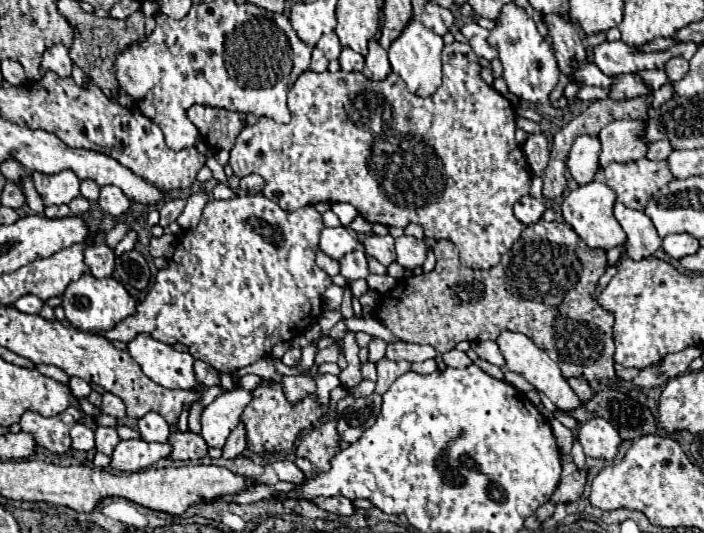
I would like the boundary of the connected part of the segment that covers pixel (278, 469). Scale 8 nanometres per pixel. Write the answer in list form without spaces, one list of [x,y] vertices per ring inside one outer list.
[[[276,460],[270,464],[274,468],[274,472],[278,474],[280,480],[286,480],[286,482],[294,482],[294,484],[300,484],[300,480],[304,480],[304,474],[298,470],[298,466],[290,460]]]

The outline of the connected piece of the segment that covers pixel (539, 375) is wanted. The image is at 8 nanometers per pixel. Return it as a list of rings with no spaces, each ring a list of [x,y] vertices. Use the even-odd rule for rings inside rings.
[[[502,332],[500,338],[496,340],[496,344],[508,362],[508,370],[524,376],[536,390],[544,392],[560,410],[572,412],[578,406],[582,406],[582,400],[576,396],[576,392],[572,392],[568,380],[560,374],[560,366],[554,360],[550,360],[550,356],[544,350],[540,350],[528,336],[514,334],[514,332]]]

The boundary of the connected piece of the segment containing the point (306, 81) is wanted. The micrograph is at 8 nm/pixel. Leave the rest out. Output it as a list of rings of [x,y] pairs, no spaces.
[[[460,42],[448,44],[442,50],[442,72],[444,72],[444,76],[442,76],[440,88],[432,96],[422,98],[422,96],[410,94],[404,80],[400,80],[400,76],[396,76],[394,72],[390,72],[380,82],[370,82],[362,72],[338,70],[336,74],[332,74],[332,72],[318,74],[318,72],[306,70],[298,76],[298,80],[294,82],[294,86],[288,92],[288,108],[292,112],[290,124],[276,124],[270,118],[261,117],[254,126],[246,126],[238,134],[236,144],[230,150],[230,166],[238,178],[244,178],[248,174],[260,174],[266,180],[266,198],[274,200],[284,210],[292,212],[292,210],[298,210],[308,204],[314,206],[318,202],[328,202],[328,204],[348,202],[372,224],[378,222],[384,226],[400,226],[400,228],[404,228],[410,222],[422,224],[424,234],[428,238],[452,240],[460,252],[460,260],[464,266],[468,266],[472,270],[488,270],[500,262],[500,256],[520,238],[522,230],[526,228],[524,224],[520,224],[520,220],[516,220],[512,206],[520,196],[530,192],[530,174],[532,172],[530,172],[530,166],[526,162],[526,156],[524,156],[520,144],[514,140],[514,130],[516,130],[514,106],[510,104],[508,98],[498,94],[492,86],[488,86],[480,78],[480,64],[478,64],[472,48],[468,44],[460,44]]]

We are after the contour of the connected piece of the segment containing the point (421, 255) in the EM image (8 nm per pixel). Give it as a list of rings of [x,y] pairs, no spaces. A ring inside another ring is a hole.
[[[400,236],[396,238],[396,256],[396,262],[400,266],[414,270],[426,260],[426,244],[424,240],[418,240],[414,236]]]

